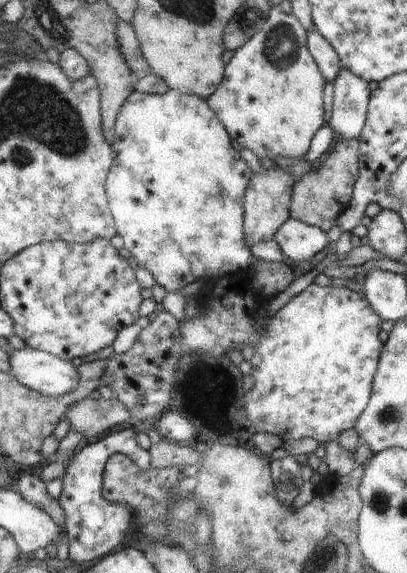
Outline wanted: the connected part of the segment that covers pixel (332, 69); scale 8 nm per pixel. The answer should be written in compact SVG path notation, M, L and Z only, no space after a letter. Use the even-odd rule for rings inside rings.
M314 26L308 30L306 35L309 52L314 56L323 78L327 83L332 83L343 67L340 58L328 40L323 38Z

